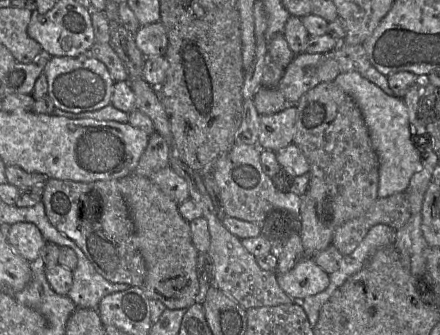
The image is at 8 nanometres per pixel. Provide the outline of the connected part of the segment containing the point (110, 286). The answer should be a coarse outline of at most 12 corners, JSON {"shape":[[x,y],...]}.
{"shape":[[79,247],[67,296],[77,308],[97,309],[103,297],[127,290],[96,272]]}

